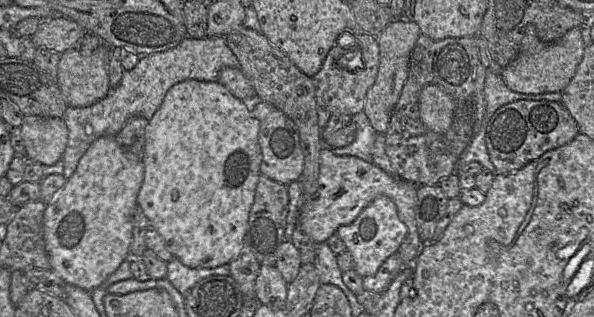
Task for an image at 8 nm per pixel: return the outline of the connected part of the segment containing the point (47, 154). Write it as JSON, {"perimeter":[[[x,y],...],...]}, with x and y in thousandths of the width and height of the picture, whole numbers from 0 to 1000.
{"perimeter":[[[44,363],[34,407],[44,502],[89,521],[104,498],[114,448],[114,404],[104,369]]]}

